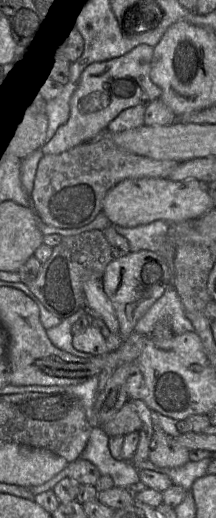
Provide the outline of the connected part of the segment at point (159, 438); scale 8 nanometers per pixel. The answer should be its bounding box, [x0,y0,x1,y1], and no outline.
[148,424,189,468]

